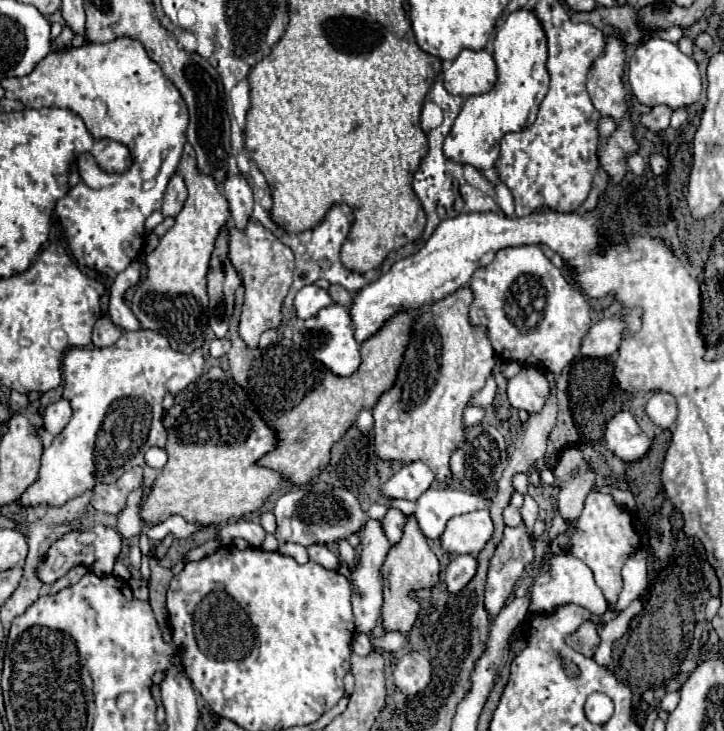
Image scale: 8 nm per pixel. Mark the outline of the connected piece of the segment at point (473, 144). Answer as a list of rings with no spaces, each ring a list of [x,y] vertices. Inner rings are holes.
[[[518,9],[508,13],[496,27],[494,37],[494,61],[498,65],[498,81],[494,89],[482,93],[478,97],[466,99],[462,105],[448,139],[444,141],[446,157],[458,163],[470,163],[480,169],[488,181],[496,187],[498,205],[500,209],[512,217],[514,215],[514,201],[508,187],[496,177],[496,169],[492,167],[498,159],[498,143],[510,131],[522,131],[530,127],[536,119],[538,107],[548,93],[548,71],[546,71],[546,57],[548,57],[548,43],[544,29],[540,27],[540,19],[536,19],[532,9]]]

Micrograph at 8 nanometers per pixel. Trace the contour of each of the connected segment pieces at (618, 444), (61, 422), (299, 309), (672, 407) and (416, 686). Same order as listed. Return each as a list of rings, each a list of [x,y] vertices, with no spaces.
[[[620,411],[608,421],[604,439],[606,449],[624,463],[642,459],[644,455],[648,455],[648,447],[652,445],[650,437],[636,425],[634,417],[628,411]]]
[[[60,399],[60,401],[46,407],[46,411],[44,411],[44,427],[46,427],[46,431],[50,435],[58,435],[66,427],[70,417],[72,417],[70,403],[66,399]]]
[[[306,285],[302,287],[298,293],[296,293],[296,299],[294,299],[294,309],[296,309],[296,315],[300,319],[310,319],[312,315],[316,315],[322,307],[328,307],[332,305],[332,299],[328,295],[328,291],[316,287],[316,285]]]
[[[654,393],[646,405],[646,415],[660,429],[672,429],[678,417],[676,401],[670,393]]]
[[[414,651],[398,659],[394,667],[394,685],[404,693],[404,695],[416,695],[424,691],[430,679],[430,661],[426,655]]]

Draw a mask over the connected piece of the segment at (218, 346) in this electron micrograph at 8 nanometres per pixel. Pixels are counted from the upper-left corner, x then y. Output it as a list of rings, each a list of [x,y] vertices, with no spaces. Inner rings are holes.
[[[214,339],[212,343],[210,343],[210,355],[212,357],[222,357],[222,355],[226,355],[228,353],[228,349],[230,349],[230,339]]]

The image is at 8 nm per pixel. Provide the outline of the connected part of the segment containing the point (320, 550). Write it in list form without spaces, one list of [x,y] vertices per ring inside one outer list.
[[[312,545],[312,547],[308,547],[308,555],[310,555],[312,561],[320,563],[324,569],[338,569],[338,565],[340,565],[338,557],[326,545]]]

